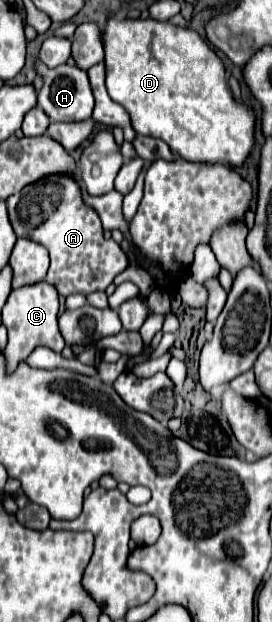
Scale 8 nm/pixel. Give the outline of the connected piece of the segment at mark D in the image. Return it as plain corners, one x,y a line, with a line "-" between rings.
109,17
103,27
103,43
107,91
111,99
127,109
135,133
163,139
173,155
189,163
223,163
239,167
249,159
255,147
255,109
233,97
223,61
197,31
155,19
117,21

